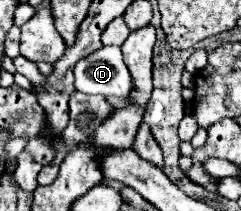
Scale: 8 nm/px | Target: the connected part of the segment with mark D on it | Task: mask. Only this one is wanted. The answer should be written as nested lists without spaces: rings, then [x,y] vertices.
[[[100,47],[78,61],[74,75],[76,91],[86,95],[128,97],[132,91],[132,75],[128,75],[120,47]]]

